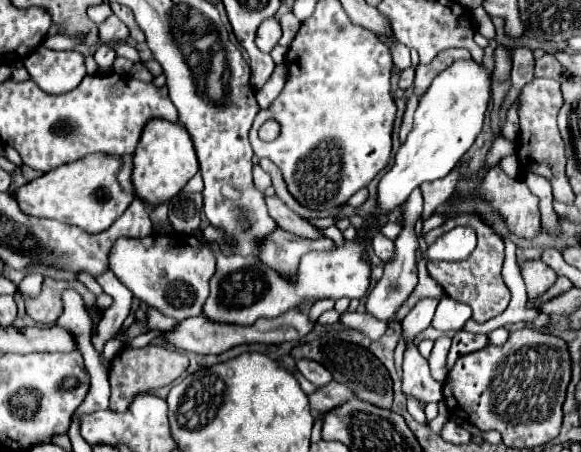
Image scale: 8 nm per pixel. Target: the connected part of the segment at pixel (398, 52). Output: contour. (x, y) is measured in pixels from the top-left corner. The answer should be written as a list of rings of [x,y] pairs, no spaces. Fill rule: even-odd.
[[[377,36],[387,48],[389,48],[389,52],[391,52],[391,48],[393,48],[393,64],[399,68],[399,70],[405,70],[405,68],[409,68],[411,66],[411,58],[409,58],[409,48],[407,46],[401,46],[401,42],[397,42],[397,38],[393,38],[391,36],[391,40],[389,40],[389,36]]]

